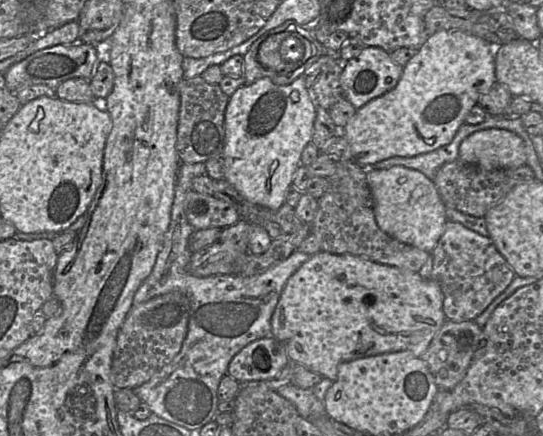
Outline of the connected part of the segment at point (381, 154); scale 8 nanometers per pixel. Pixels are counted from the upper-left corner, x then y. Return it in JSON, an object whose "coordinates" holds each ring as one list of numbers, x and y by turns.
{"coordinates":[[459,29,435,32,403,66,396,86,359,108,346,126,340,129,350,145,352,160,364,167,395,156,414,157,447,145,465,123,468,112,495,81,495,46]]}

